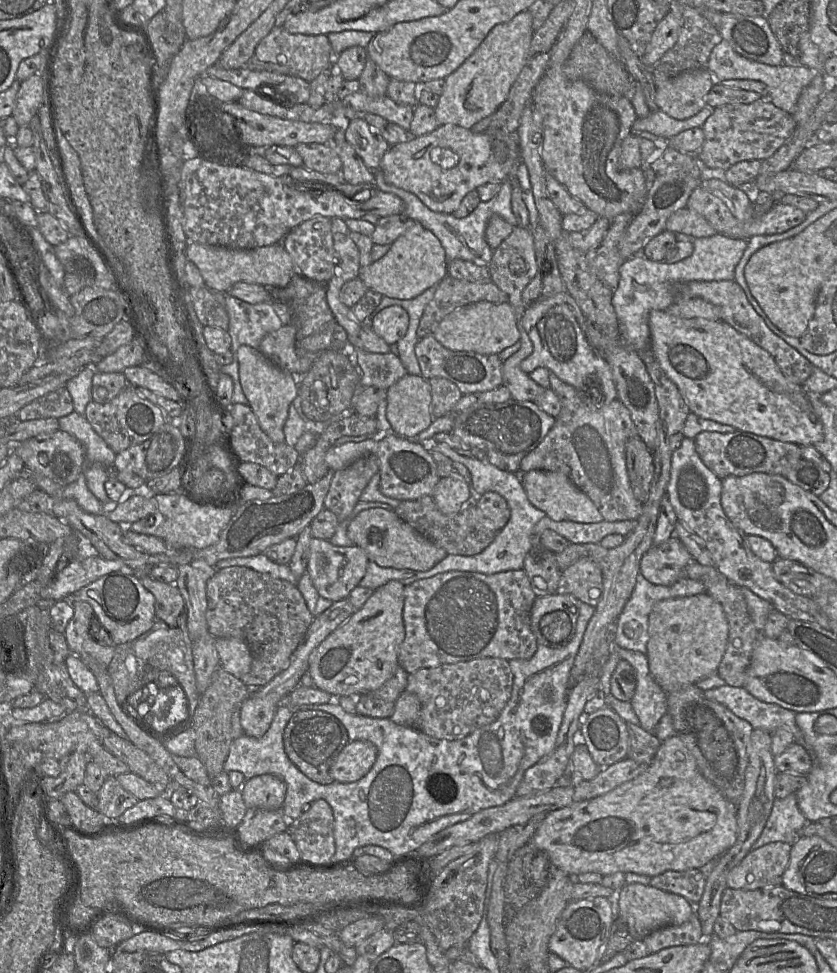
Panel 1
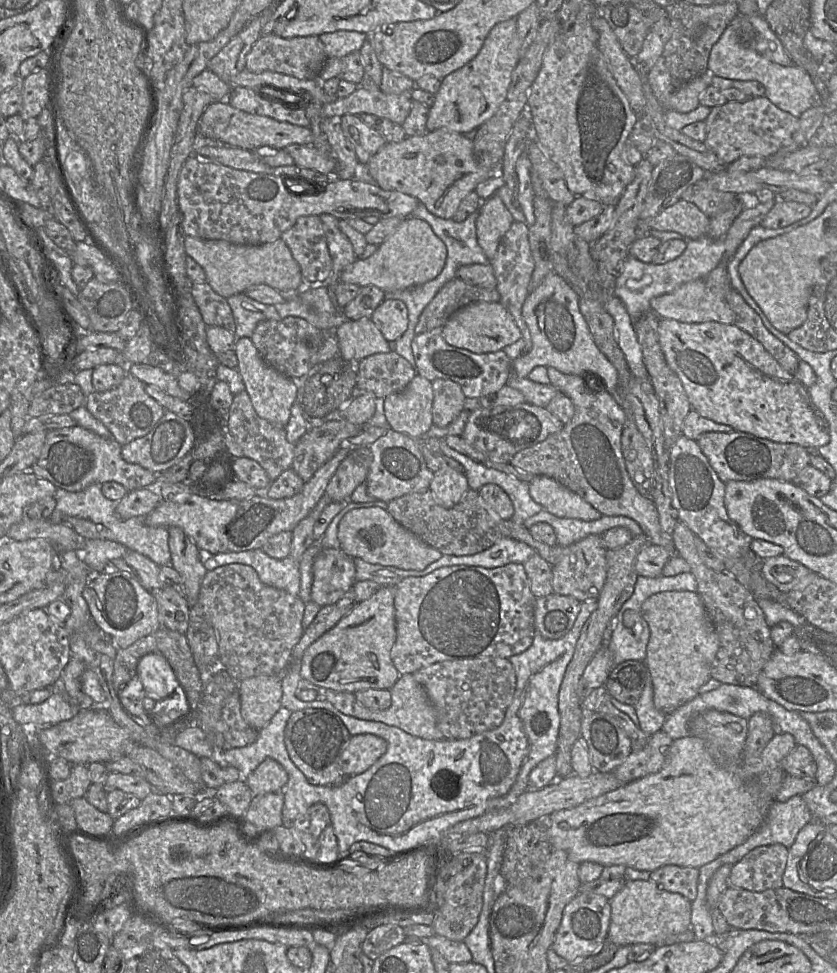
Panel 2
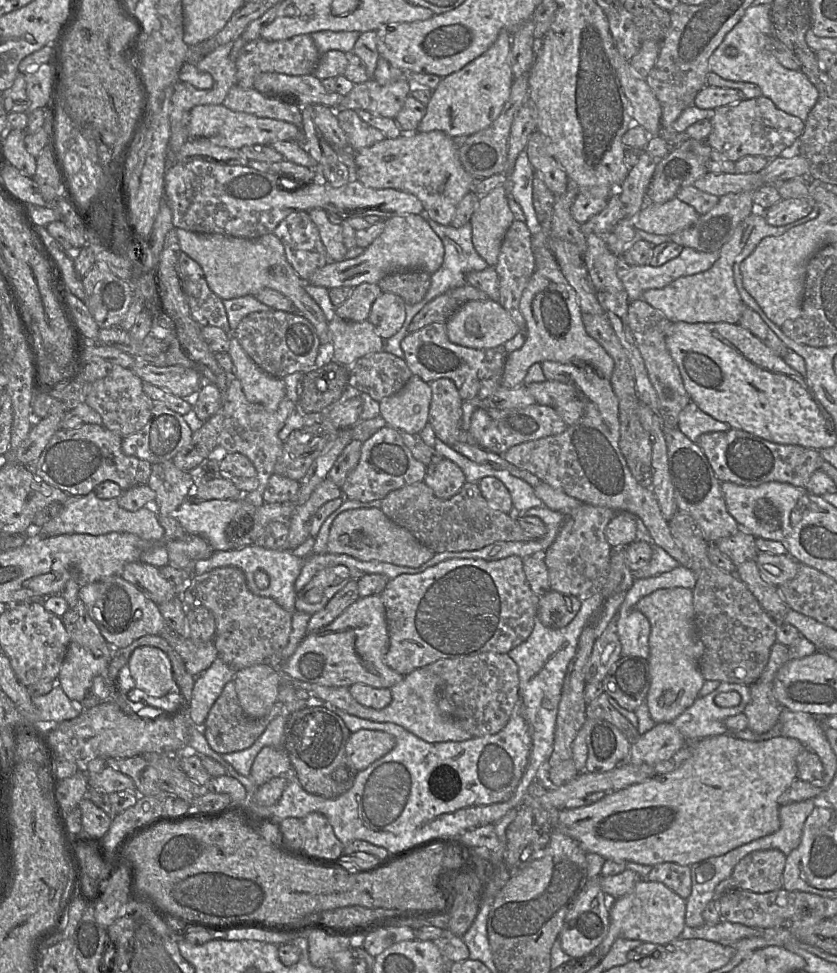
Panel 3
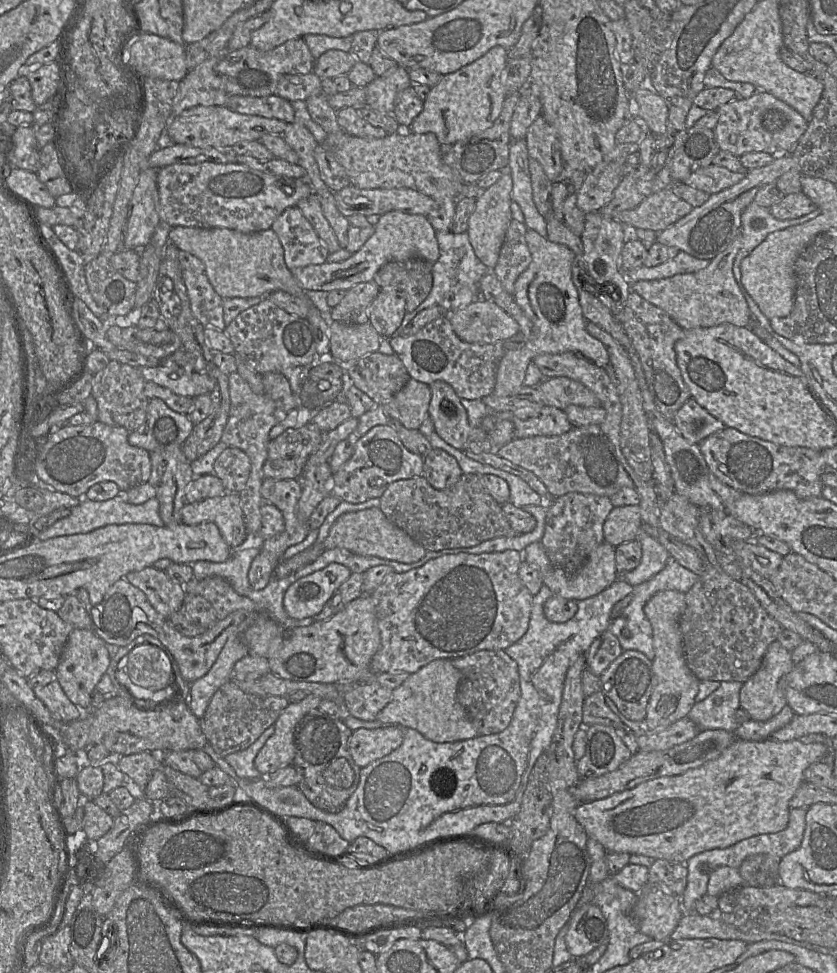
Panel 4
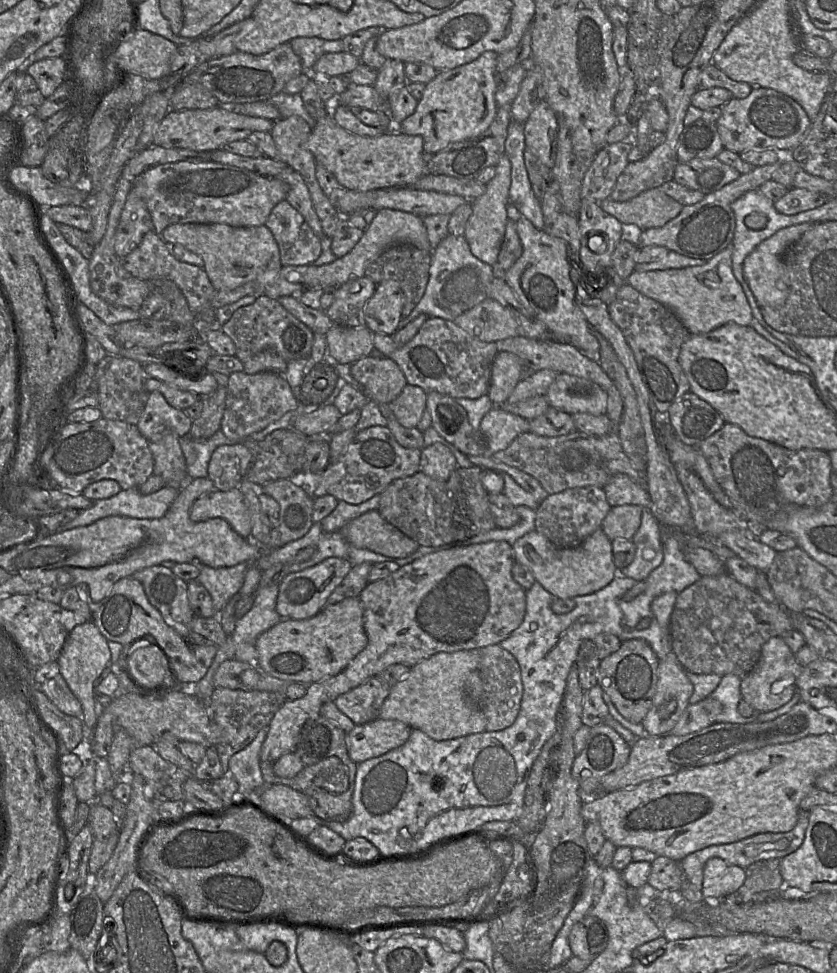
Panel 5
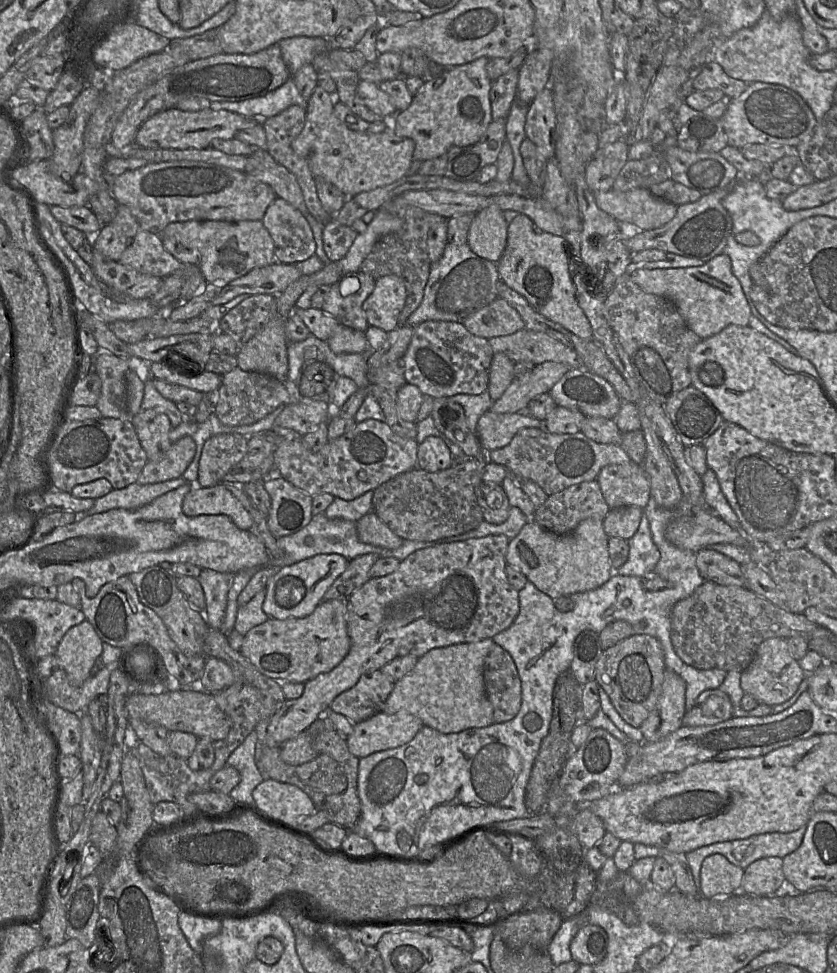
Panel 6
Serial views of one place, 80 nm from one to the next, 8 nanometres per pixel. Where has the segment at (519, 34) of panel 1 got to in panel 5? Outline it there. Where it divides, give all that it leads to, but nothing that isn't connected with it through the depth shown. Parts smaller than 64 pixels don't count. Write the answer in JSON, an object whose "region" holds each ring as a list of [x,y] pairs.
{"region":[[[487,51],[468,64],[438,71],[435,78],[425,84],[415,112],[396,124],[395,130],[406,135],[421,136],[426,156],[439,153],[453,143],[482,134],[490,126],[498,110],[495,102],[497,58],[496,52]]]}

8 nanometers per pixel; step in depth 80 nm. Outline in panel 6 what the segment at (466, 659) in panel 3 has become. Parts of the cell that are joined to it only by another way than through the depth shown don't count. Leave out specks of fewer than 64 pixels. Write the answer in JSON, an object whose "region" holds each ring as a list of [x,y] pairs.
{"region":[[[497,644],[485,658],[483,677],[493,707],[493,722],[515,718],[521,707],[521,681],[511,655]]]}

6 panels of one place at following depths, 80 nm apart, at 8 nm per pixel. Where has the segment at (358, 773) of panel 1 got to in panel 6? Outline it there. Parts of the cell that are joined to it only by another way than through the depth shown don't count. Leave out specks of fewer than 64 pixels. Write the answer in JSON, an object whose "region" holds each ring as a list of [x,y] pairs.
{"region":[[[380,711],[354,724],[353,732],[346,738],[347,746],[353,755],[363,758],[408,743],[423,726],[422,721],[413,714]]]}

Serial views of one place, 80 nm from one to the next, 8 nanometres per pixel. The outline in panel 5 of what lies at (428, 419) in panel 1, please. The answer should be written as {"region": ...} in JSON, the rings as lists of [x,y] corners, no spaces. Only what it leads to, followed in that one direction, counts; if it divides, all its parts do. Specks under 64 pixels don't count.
{"region":[[[407,383],[389,406],[402,426],[413,428],[426,409],[427,397],[428,393],[423,388]]]}

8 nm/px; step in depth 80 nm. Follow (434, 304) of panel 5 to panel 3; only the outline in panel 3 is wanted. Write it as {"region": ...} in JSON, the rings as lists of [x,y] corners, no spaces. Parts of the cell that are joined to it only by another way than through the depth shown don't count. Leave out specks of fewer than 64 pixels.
{"region":[[[425,209],[420,215],[429,223],[434,232],[442,240],[444,246],[444,259],[441,267],[431,275],[431,284],[424,298],[416,304],[406,304],[406,319],[402,327],[409,326],[416,314],[437,296],[467,284],[465,276],[468,272],[482,271],[489,267],[487,262],[478,254],[473,245],[472,226],[470,221],[462,227],[455,228],[452,225],[441,225],[433,221]]]}

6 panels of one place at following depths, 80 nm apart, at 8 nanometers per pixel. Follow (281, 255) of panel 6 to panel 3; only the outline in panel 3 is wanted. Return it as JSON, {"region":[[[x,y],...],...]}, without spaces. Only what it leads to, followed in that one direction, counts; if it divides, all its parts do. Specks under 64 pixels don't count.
{"region":[[[308,212],[289,214],[274,233],[284,246],[287,261],[305,283],[314,271],[330,262],[319,230]]]}

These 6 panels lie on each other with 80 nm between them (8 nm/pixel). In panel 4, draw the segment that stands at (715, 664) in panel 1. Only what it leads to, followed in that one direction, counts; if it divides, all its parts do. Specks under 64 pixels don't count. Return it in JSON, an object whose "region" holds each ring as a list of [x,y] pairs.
{"region":[[[675,590],[657,592],[644,606],[645,615],[652,625],[655,651],[652,660],[654,688],[643,720],[644,730],[646,731],[666,728],[681,718],[687,717],[695,704],[695,697],[699,690],[699,680],[687,666],[679,628],[679,620],[685,608],[685,594]]]}

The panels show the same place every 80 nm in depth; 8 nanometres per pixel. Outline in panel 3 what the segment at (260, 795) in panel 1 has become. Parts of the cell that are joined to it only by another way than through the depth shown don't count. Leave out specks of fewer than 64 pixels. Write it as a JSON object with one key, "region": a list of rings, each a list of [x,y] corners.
{"region":[[[265,746],[254,759],[250,778],[257,786],[261,786],[274,777],[289,775],[291,772],[293,768],[286,750]]]}

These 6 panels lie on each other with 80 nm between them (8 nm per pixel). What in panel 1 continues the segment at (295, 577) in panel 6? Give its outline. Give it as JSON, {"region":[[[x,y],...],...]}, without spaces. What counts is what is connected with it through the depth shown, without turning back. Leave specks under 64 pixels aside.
{"region":[[[314,538],[310,543],[307,571],[318,594],[333,602],[348,598],[352,590],[364,577],[369,558],[365,551],[356,545],[336,546],[329,540]]]}

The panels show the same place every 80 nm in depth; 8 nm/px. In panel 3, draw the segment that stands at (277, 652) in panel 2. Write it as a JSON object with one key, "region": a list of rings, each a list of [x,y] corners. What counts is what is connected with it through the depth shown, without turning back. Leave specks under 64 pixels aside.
{"region":[[[220,567],[201,575],[192,575],[182,589],[182,596],[190,604],[204,606],[212,612],[216,621],[214,644],[219,657],[235,671],[257,664],[270,665],[278,671],[283,666],[283,651],[288,645],[292,630],[293,613],[286,611],[275,600],[252,593],[246,585],[243,571],[237,567]]]}

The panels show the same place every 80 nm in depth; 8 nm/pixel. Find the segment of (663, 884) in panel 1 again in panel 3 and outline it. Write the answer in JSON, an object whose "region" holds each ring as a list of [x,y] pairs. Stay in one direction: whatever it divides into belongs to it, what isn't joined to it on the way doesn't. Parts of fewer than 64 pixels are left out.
{"region":[[[669,862],[656,864],[652,866],[646,879],[664,884],[685,900],[691,894],[692,878],[689,866]]]}

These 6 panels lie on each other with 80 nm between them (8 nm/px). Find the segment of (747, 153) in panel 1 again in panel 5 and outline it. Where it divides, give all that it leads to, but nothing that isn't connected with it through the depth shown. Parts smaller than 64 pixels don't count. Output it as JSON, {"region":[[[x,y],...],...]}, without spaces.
{"region":[[[754,87],[746,98],[731,98],[722,106],[722,114],[716,122],[724,149],[738,154],[750,149],[774,149],[780,153],[789,153],[804,139],[811,124],[812,121],[797,101],[781,92],[763,87]]]}

